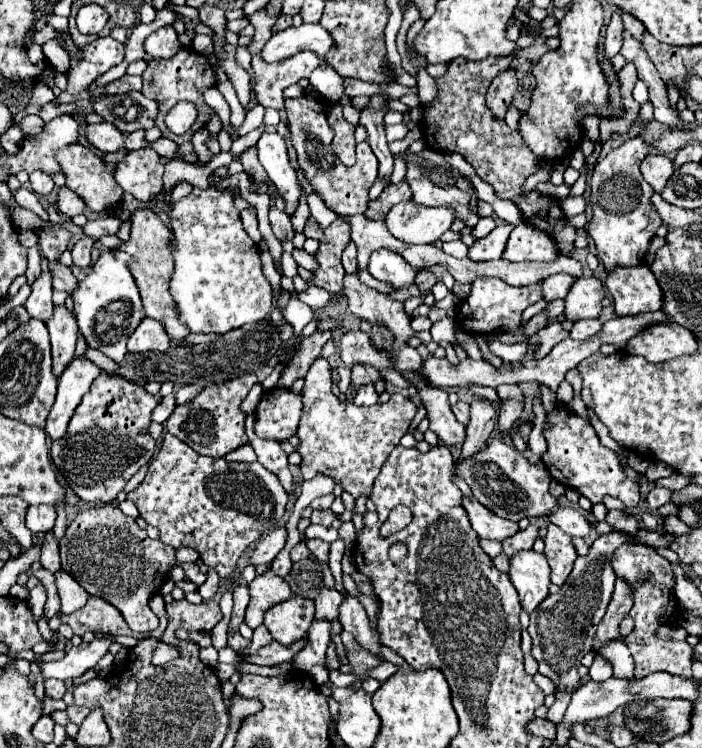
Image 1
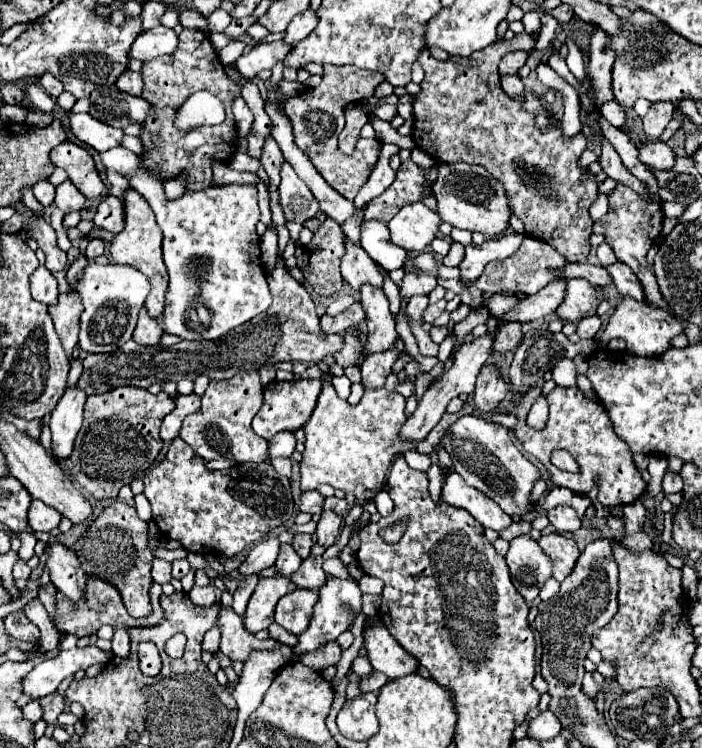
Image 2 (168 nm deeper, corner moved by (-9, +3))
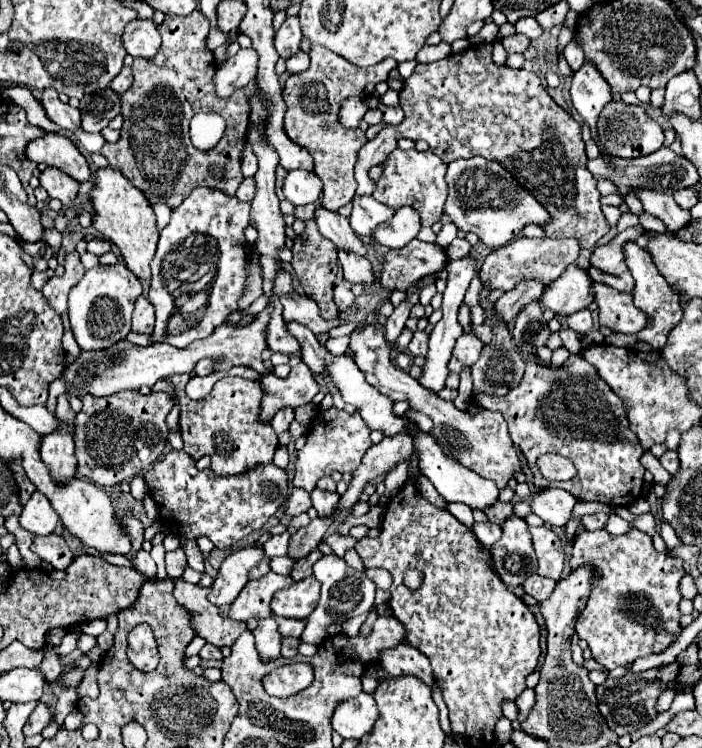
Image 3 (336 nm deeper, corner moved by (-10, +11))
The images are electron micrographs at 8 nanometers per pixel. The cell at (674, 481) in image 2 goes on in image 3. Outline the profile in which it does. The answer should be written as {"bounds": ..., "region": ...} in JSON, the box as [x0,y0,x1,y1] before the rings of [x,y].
{"bounds":[660,451,680,475],"region":[[[666,451],[666,453],[660,457],[660,463],[664,465],[664,469],[666,469],[670,475],[674,475],[674,473],[678,471],[678,467],[680,467],[678,453],[676,453],[676,451]]]}

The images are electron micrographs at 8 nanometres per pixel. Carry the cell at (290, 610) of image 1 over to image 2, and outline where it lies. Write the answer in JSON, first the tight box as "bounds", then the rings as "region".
{"bounds":[275,589,319,637],"region":[[[295,589],[293,593],[279,599],[275,607],[275,623],[279,623],[283,629],[299,637],[311,621],[317,599],[319,599],[317,591]]]}

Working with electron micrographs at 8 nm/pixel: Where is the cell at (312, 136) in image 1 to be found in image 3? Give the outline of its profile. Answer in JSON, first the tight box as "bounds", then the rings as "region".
{"bounds":[282,45,398,211],"region":[[[320,45],[310,47],[310,67],[302,73],[290,75],[284,83],[282,97],[286,103],[284,131],[300,147],[308,149],[314,159],[314,173],[322,179],[322,207],[328,211],[338,211],[342,205],[350,203],[356,193],[354,163],[360,147],[366,143],[364,131],[344,129],[338,123],[338,109],[346,97],[370,97],[374,87],[388,79],[388,73],[398,63],[394,59],[384,59],[374,67],[360,69],[346,61],[344,57],[324,49]]]}

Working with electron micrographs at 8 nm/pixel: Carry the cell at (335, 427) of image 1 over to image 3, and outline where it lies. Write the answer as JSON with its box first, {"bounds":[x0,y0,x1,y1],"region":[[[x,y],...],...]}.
{"bounds":[292,407,372,491],"region":[[[334,407],[328,411],[322,411],[312,421],[306,445],[298,451],[296,475],[292,479],[292,485],[306,489],[306,491],[312,491],[316,487],[318,479],[332,475],[332,471],[350,473],[362,463],[362,457],[370,447],[372,447],[370,429],[364,425],[360,413],[348,415],[346,411],[338,411]]]}

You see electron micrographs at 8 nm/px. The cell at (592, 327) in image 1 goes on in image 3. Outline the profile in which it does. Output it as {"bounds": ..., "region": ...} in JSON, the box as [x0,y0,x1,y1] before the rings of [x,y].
{"bounds":[566,309,592,333],"region":[[[588,309],[572,313],[566,317],[566,325],[576,333],[590,333],[592,331],[592,313]]]}

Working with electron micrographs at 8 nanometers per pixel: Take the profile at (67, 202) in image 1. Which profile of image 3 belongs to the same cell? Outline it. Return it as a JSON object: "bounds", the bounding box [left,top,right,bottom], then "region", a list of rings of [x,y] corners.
{"bounds":[40,167,80,209],"region":[[[46,167],[40,173],[40,187],[44,187],[48,191],[48,195],[52,199],[58,199],[62,203],[62,207],[66,209],[76,199],[80,183],[76,183],[72,177],[58,171],[56,167]]]}

